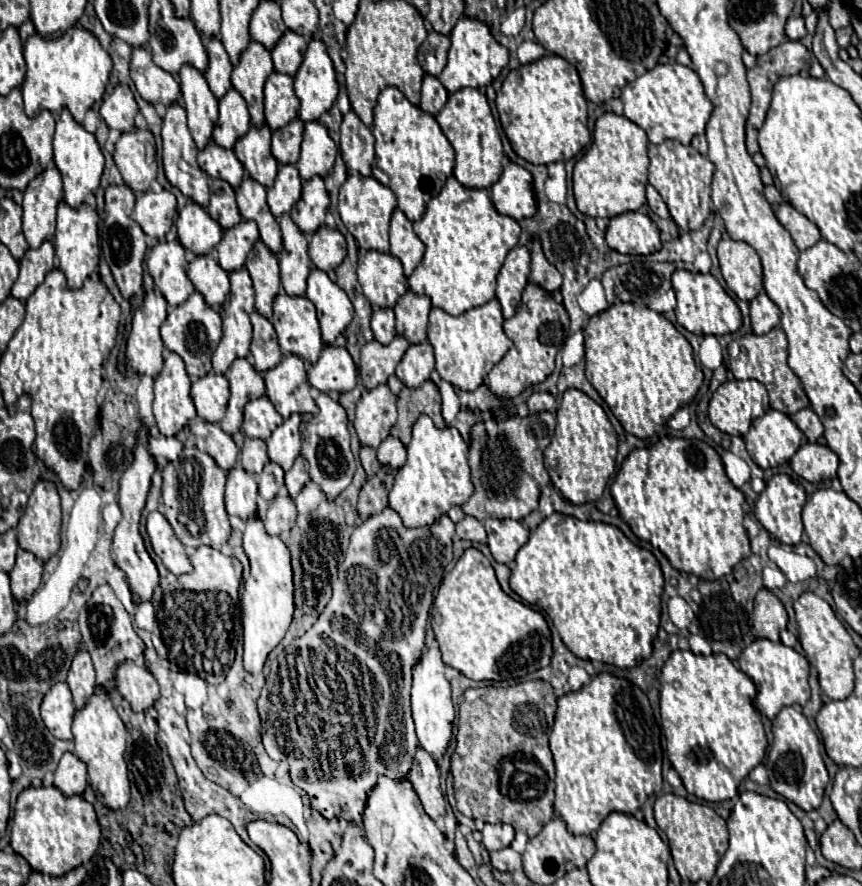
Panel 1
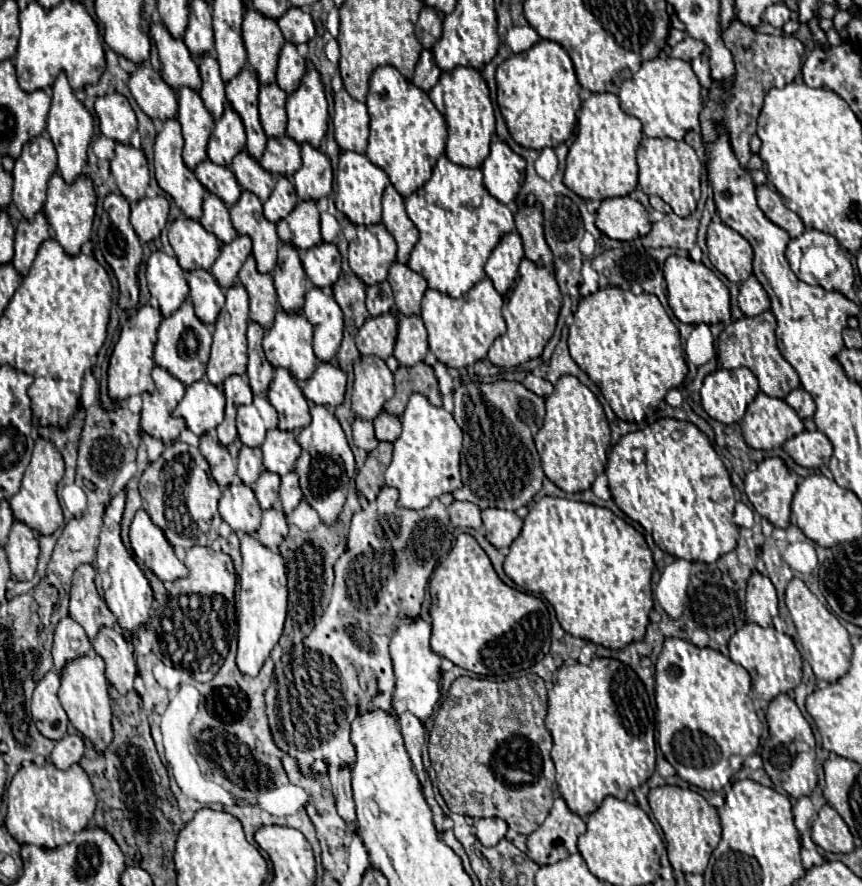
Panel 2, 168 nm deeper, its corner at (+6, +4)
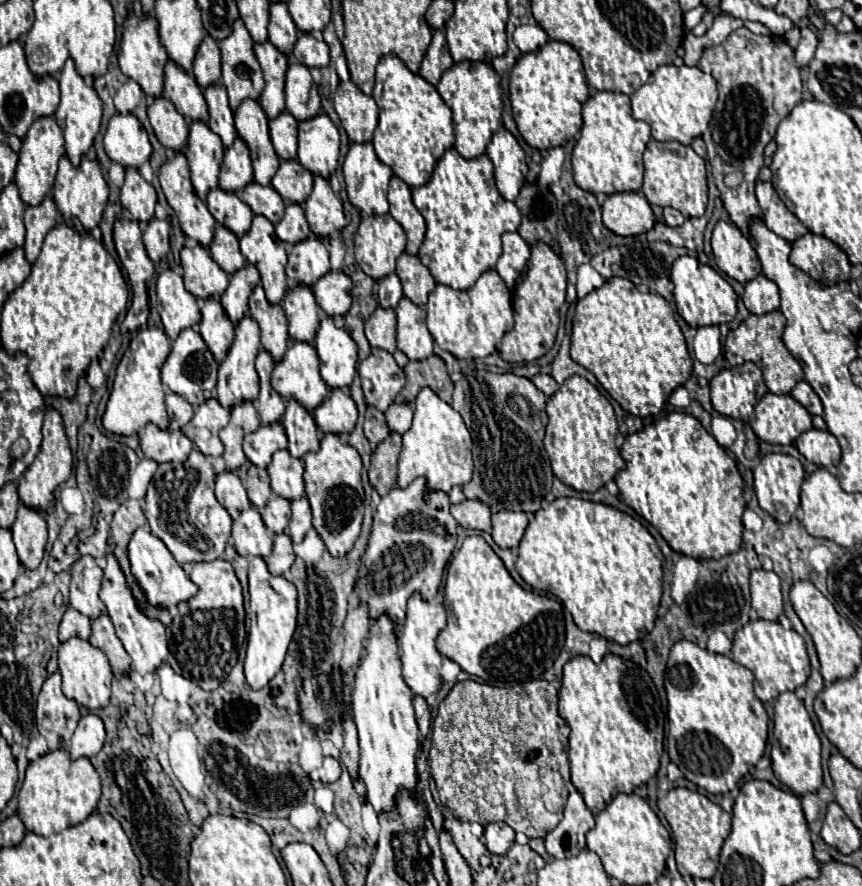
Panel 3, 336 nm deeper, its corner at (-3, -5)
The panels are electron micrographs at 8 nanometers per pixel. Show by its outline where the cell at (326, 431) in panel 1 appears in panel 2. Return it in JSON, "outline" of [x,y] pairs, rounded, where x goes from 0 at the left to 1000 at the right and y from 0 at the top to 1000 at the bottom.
{"outline":[[[358,456],[358,460],[361,460],[361,479],[352,483],[345,492],[349,515],[345,519],[342,533],[347,537],[347,549],[356,569],[370,580],[372,589],[384,594],[386,589],[391,589],[400,562],[405,558],[407,542],[412,540],[412,517],[391,472],[377,458]]]}

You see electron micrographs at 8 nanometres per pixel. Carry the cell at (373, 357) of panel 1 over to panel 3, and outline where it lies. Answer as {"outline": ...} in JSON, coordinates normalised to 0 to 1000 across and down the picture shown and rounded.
{"outline":[[[439,347],[425,362],[425,380],[432,394],[459,396],[459,353],[455,349]]]}

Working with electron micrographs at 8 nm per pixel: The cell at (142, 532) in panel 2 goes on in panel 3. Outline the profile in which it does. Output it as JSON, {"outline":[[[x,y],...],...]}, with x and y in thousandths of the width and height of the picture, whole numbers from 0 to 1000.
{"outline":[[[162,595],[160,599],[155,599],[151,615],[148,615],[148,626],[151,626],[153,647],[160,653],[160,660],[165,663],[165,667],[169,669],[176,683],[200,685],[200,683],[206,683],[209,678],[218,678],[230,667],[227,658],[220,656],[213,642],[197,626],[197,622],[193,622],[193,615],[181,604],[176,604],[172,597]]]}

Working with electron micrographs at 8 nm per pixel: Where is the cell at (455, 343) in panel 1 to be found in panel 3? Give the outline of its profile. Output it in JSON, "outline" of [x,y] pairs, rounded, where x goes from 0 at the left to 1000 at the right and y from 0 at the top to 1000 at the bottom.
{"outline":[[[564,306],[550,324],[541,328],[527,328],[517,322],[506,322],[494,342],[497,353],[497,374],[503,385],[529,405],[561,405],[571,401],[585,376],[596,369],[596,351],[594,351],[594,333],[587,326],[585,317],[575,306]]]}

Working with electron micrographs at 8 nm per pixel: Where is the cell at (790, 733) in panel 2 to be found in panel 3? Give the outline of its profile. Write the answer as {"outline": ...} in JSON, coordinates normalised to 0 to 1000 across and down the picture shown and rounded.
{"outline":[[[907,782],[900,791],[898,834],[903,836],[903,841],[898,841],[896,845],[896,868],[900,879],[926,900],[933,900],[935,895],[947,895],[954,888],[951,834],[944,825],[937,802],[933,800],[933,793],[921,782]]]}

